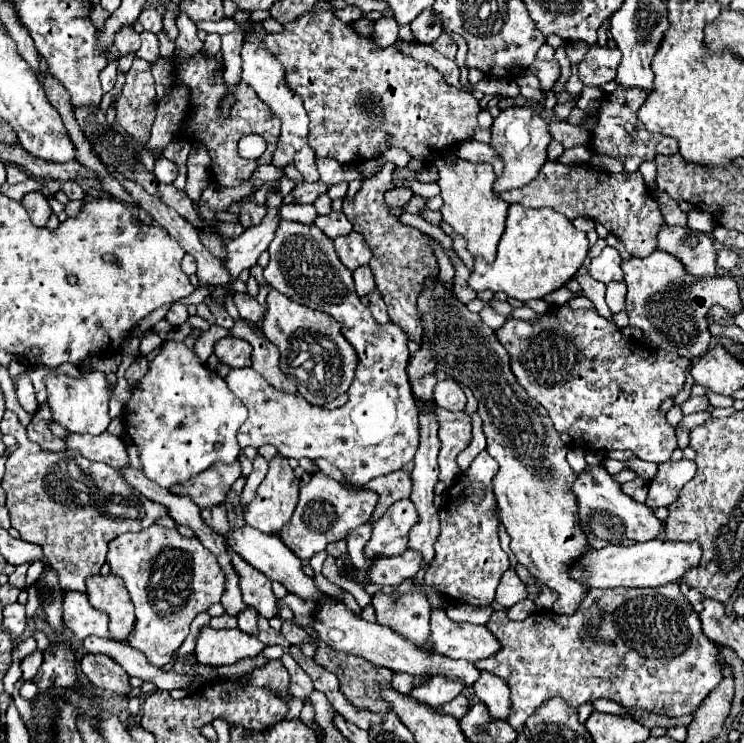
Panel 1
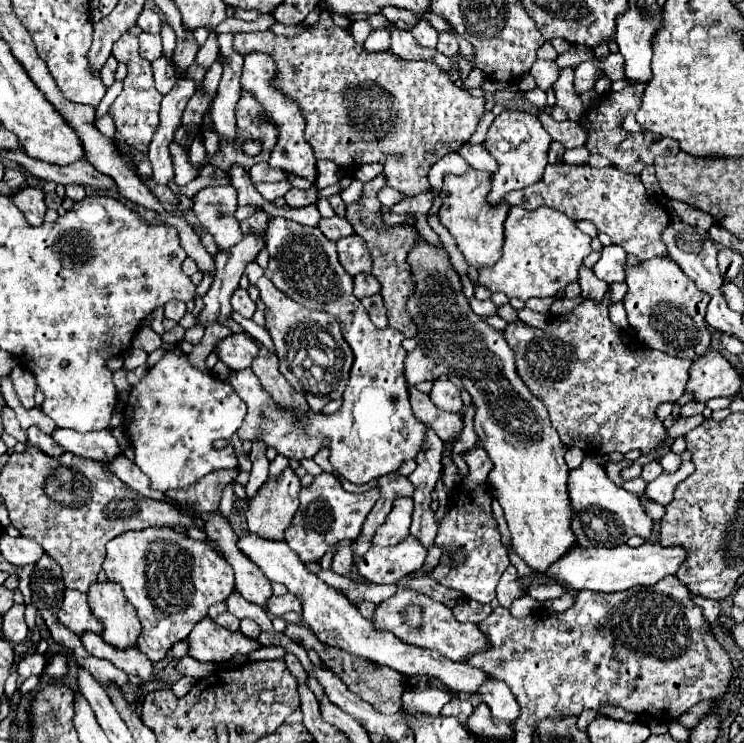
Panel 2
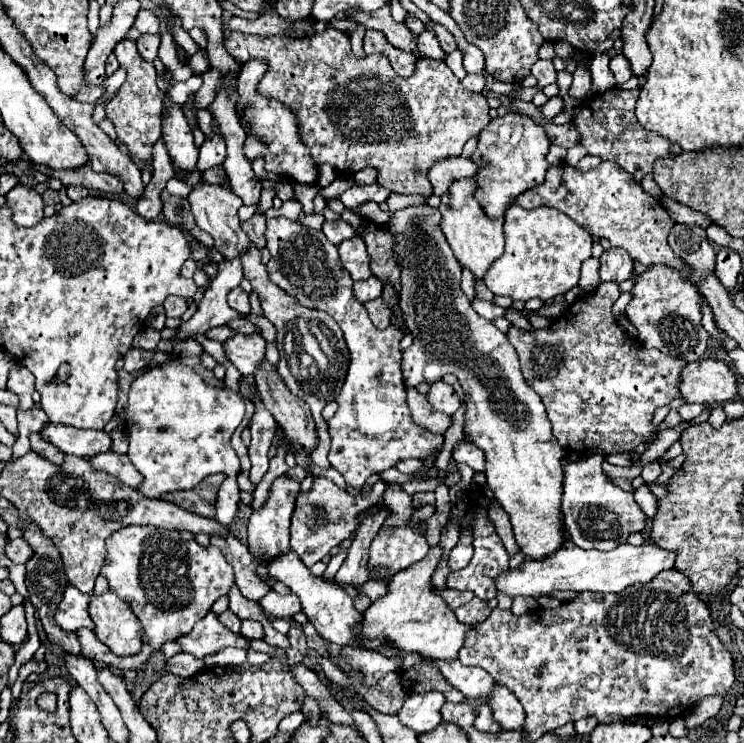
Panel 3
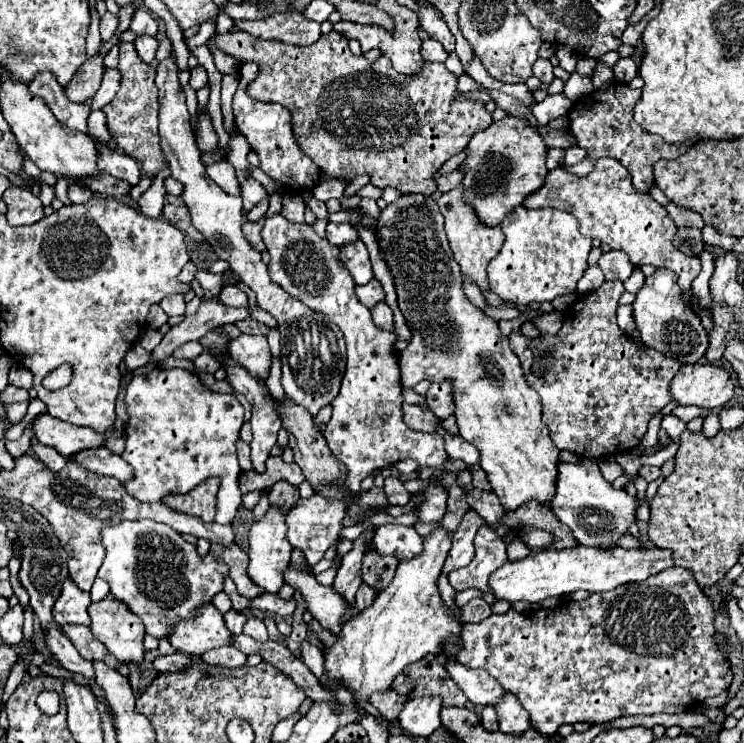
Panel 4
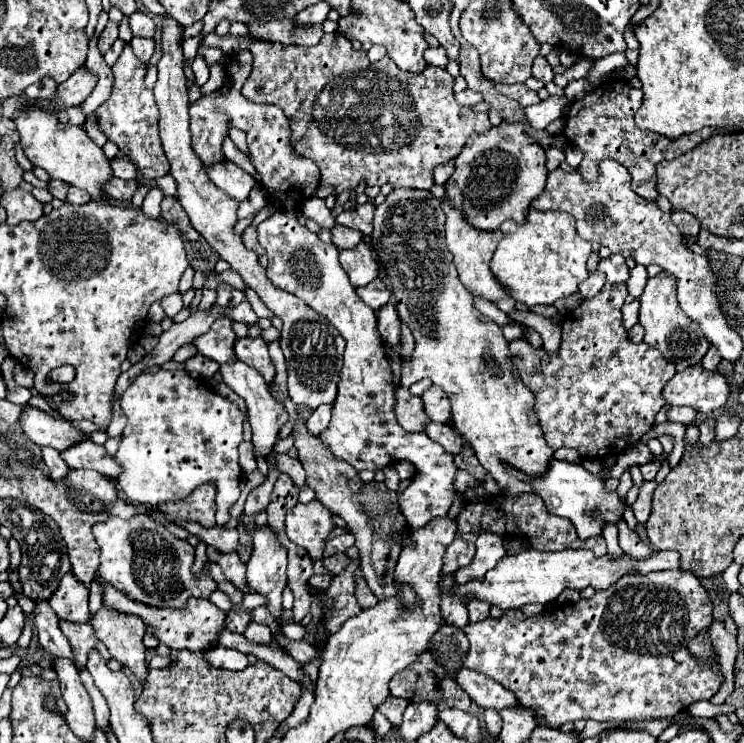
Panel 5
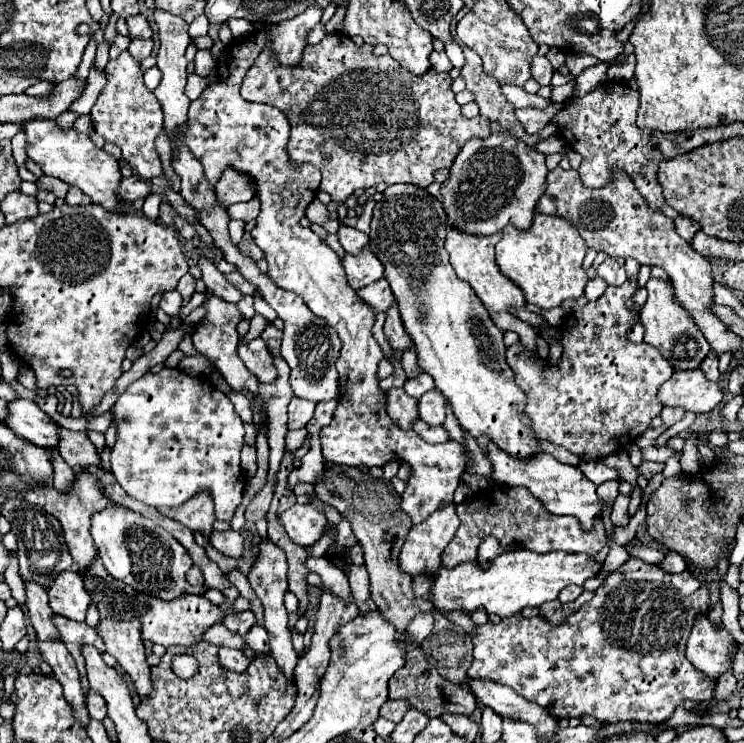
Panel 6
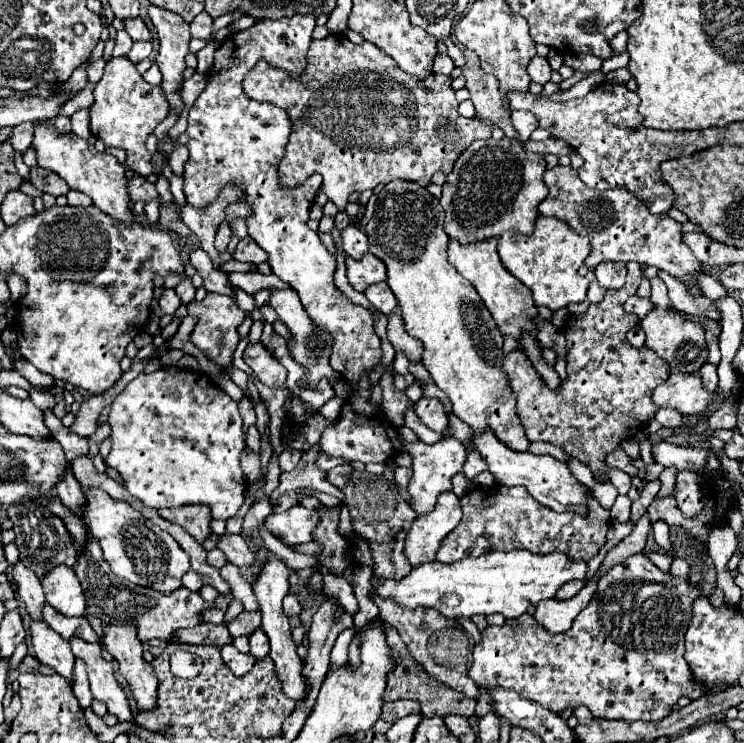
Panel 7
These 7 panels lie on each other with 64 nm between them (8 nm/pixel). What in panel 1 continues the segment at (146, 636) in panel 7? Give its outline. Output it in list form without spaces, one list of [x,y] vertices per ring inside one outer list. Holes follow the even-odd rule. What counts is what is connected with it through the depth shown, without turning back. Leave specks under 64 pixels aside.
[[[202,626],[196,636],[194,656],[200,664],[222,666],[234,664],[248,656],[258,656],[266,646],[246,632],[236,630],[216,630],[212,626]]]

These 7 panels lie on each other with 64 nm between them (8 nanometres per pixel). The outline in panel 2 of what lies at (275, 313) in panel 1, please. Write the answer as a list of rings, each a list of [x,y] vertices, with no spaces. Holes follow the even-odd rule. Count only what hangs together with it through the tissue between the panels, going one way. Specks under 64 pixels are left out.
[[[256,260],[252,264],[248,264],[244,274],[248,276],[250,284],[254,284],[260,290],[260,298],[266,304],[266,328],[274,340],[276,356],[280,360],[280,372],[284,374],[284,378],[292,384],[292,388],[296,388],[296,392],[304,394],[312,412],[320,412],[326,402],[342,398],[342,392],[348,384],[348,372],[350,372],[354,356],[352,356],[350,346],[342,338],[340,324],[336,322],[336,318],[328,312],[308,310],[308,308],[296,304],[294,300],[290,300],[284,292],[280,292],[272,282],[266,280],[264,268],[260,268]],[[308,344],[316,344],[318,348],[322,348],[328,354],[328,358],[330,358],[328,368],[318,368],[318,366],[312,366],[310,370],[302,368],[302,360],[306,358]]]

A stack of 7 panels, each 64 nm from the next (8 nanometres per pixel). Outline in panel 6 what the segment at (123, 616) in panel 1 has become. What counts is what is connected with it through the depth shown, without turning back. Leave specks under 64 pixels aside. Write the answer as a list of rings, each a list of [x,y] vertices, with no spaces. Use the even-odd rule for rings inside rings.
[[[100,620],[98,634],[106,644],[106,652],[112,654],[122,666],[122,670],[132,678],[140,700],[150,696],[152,680],[150,680],[150,666],[144,654],[144,644],[140,638],[140,622]]]

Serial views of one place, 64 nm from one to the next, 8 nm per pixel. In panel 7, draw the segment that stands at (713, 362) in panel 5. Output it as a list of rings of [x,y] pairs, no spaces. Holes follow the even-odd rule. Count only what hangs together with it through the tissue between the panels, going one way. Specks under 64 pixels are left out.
[[[704,364],[704,366],[702,366],[702,370],[700,370],[700,374],[702,374],[702,382],[704,382],[704,388],[706,388],[708,392],[716,392],[716,388],[718,388],[716,366],[712,366],[712,364]]]

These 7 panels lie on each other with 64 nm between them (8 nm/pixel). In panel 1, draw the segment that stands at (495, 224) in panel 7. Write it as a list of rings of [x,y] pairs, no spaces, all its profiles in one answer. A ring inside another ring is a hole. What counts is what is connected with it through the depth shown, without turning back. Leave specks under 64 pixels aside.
[[[510,106],[500,112],[498,118],[494,118],[492,134],[490,134],[490,146],[504,162],[502,176],[494,182],[494,192],[504,192],[512,188],[522,188],[536,180],[540,168],[546,164],[546,148],[550,144],[552,136],[548,134],[548,124],[528,106]]]

